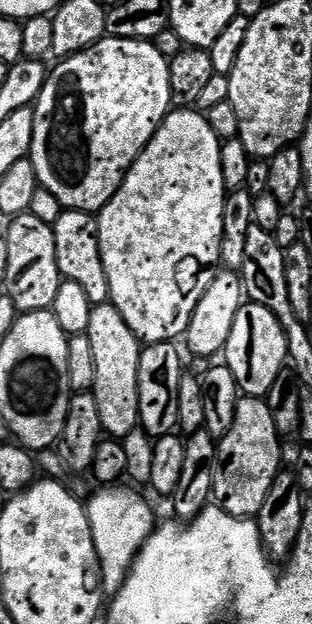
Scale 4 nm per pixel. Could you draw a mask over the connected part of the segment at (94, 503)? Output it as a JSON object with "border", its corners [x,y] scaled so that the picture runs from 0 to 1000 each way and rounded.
{"border":[[[394,777],[321,782],[292,800],[282,798],[276,808],[301,873],[311,875],[317,902],[327,905],[330,941],[356,954],[394,939],[433,893],[503,838],[481,809],[426,787],[429,782],[410,782],[394,782]]]}

